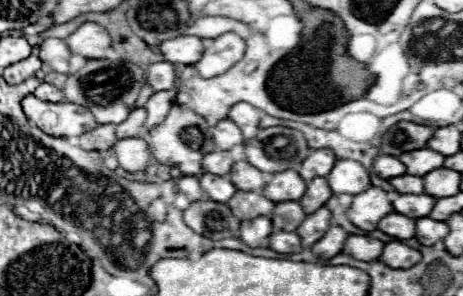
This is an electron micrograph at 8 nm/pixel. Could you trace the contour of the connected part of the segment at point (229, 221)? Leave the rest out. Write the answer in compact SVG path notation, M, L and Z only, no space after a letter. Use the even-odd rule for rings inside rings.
M210 199L194 201L184 211L184 223L212 241L234 237L240 229L240 219L232 215L230 207L224 203L212 203Z

